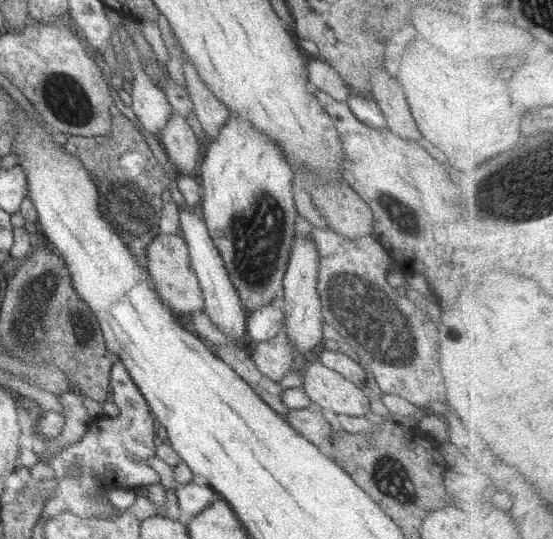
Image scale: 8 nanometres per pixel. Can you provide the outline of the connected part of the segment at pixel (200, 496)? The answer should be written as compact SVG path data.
M195 482L183 484L183 486L177 487L175 491L181 512L185 512L189 516L197 516L209 504L221 499L221 495L211 487L199 486Z

